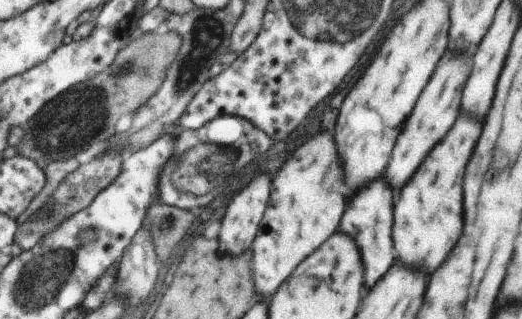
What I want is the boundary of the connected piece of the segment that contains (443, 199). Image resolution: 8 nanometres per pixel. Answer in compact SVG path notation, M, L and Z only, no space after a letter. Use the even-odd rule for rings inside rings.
M458 113L450 131L430 149L410 183L400 189L392 209L392 243L398 261L434 271L454 247L462 231L462 175L478 135L480 123L468 113Z

